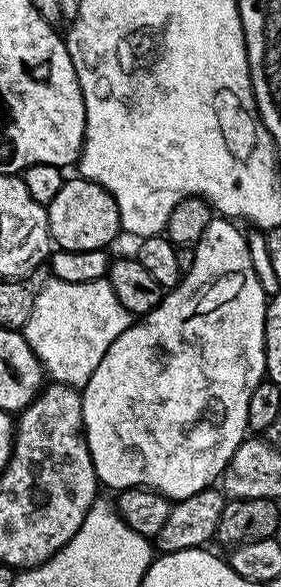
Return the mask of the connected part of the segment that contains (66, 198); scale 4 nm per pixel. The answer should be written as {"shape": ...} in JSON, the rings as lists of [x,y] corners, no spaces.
{"shape":[[[75,176],[63,181],[60,192],[46,207],[50,241],[59,250],[88,252],[89,250],[106,250],[109,242],[120,234],[120,212],[116,200],[103,186],[92,180]]]}

